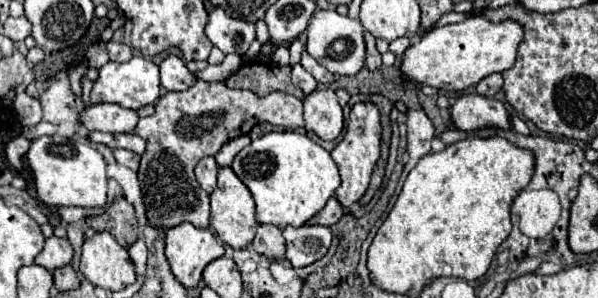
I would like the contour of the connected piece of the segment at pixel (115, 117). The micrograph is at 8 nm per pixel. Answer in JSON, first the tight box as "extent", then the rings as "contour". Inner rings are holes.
{"extent":[80,104,140,134],"contour":[[[92,104],[90,108],[80,112],[84,132],[102,130],[112,134],[132,134],[136,130],[136,122],[140,120],[138,112],[116,106],[116,104]]]}

